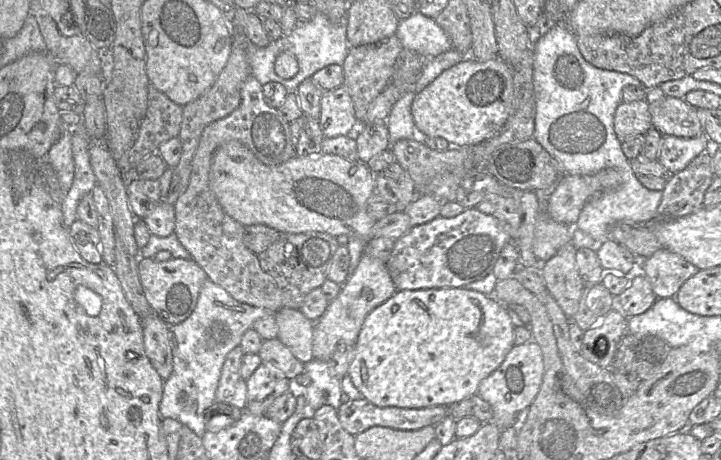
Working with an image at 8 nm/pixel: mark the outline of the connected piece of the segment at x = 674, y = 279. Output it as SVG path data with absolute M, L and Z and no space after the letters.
M660 249L646 259L639 259L639 271L650 282L658 298L675 297L682 284L699 270L679 254L666 249Z

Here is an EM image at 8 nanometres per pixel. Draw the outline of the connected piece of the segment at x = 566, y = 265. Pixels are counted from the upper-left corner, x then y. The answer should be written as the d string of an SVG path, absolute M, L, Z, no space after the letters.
M568 242L552 258L540 263L540 273L547 291L569 320L572 320L578 310L584 289L576 266L575 253L572 242Z

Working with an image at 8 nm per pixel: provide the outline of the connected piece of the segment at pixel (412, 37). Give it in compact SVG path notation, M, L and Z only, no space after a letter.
M415 11L409 18L401 20L395 34L405 50L426 58L453 49L450 37L432 18Z

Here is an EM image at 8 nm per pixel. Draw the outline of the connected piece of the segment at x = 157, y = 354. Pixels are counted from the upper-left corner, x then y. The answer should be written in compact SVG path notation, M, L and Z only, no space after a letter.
M155 311L140 320L145 353L152 366L165 381L173 371L169 325Z

